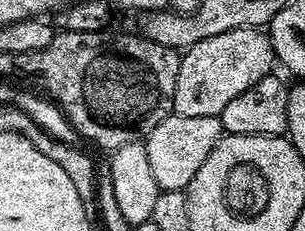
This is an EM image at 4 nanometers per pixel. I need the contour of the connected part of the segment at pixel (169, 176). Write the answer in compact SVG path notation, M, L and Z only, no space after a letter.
M171 114L158 125L143 140L146 157L150 160L150 170L154 173L154 181L158 181L161 191L184 191L194 181L194 173L202 169L206 157L214 149L214 145L222 138L222 128L219 118L186 117Z

